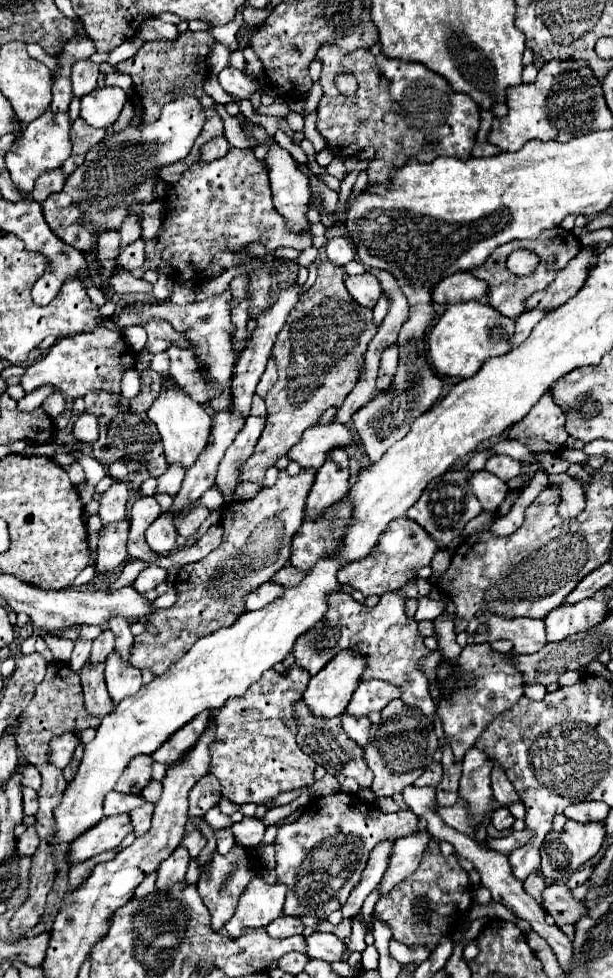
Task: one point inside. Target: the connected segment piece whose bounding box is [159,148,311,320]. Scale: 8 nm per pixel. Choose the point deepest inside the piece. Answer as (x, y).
(216, 210)

